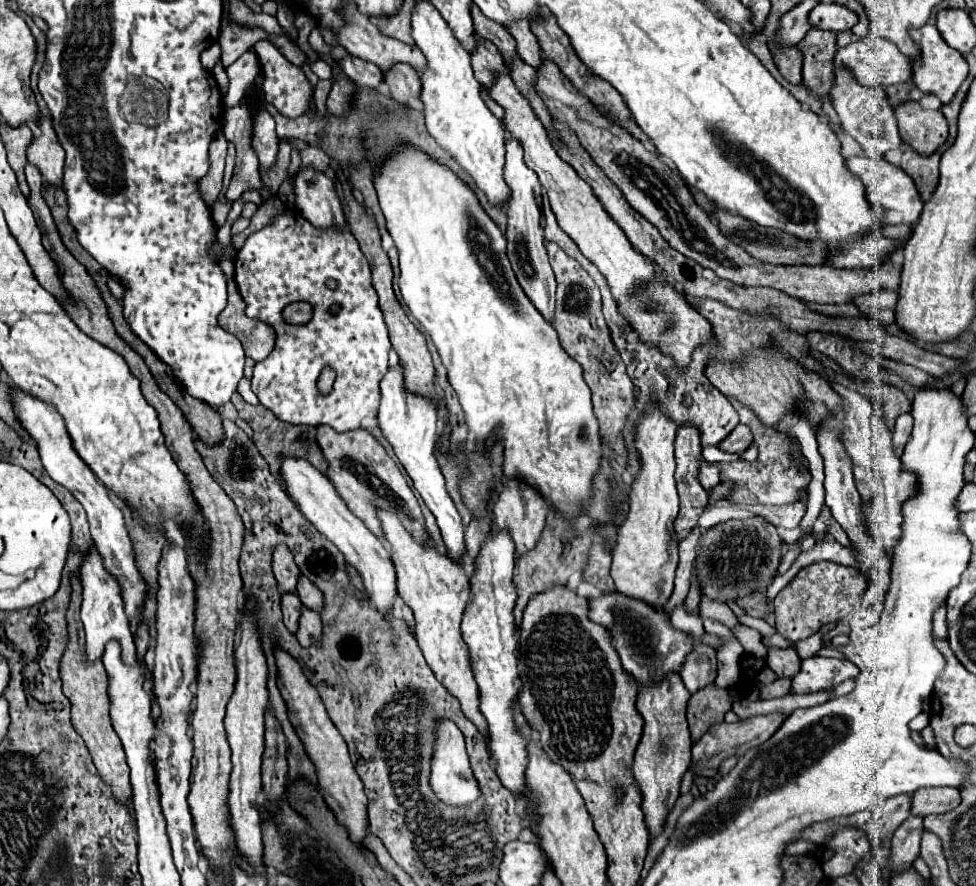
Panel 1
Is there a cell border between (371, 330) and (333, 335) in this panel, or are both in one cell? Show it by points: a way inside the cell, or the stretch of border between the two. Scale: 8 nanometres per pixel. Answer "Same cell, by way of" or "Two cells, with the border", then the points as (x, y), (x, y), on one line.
Same cell, by way of (364, 327)

